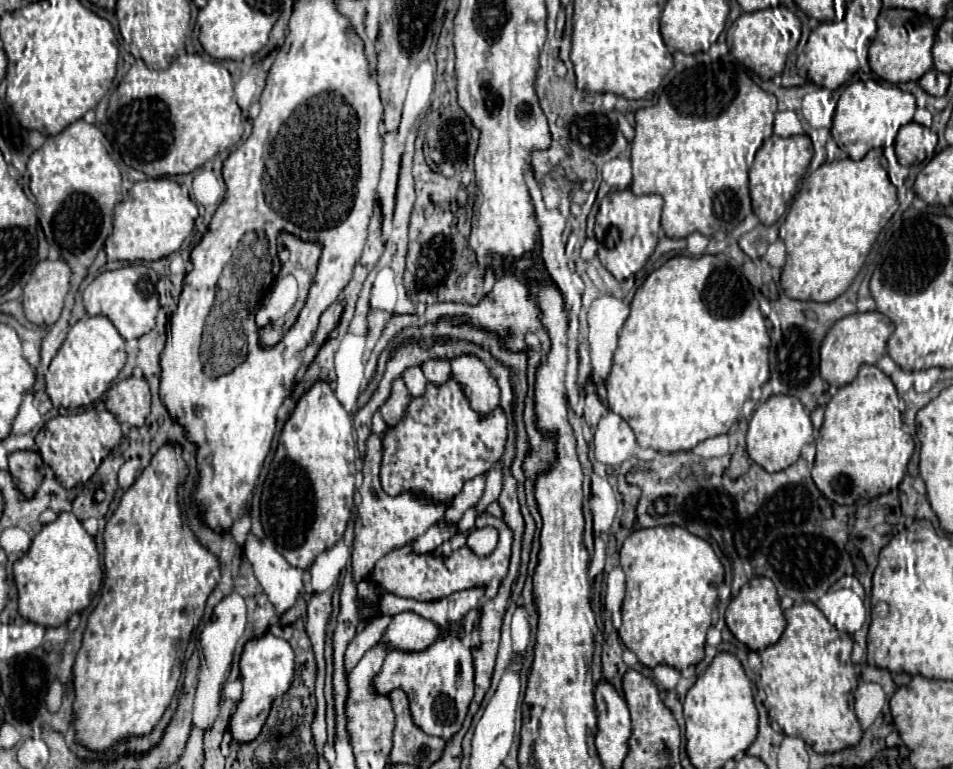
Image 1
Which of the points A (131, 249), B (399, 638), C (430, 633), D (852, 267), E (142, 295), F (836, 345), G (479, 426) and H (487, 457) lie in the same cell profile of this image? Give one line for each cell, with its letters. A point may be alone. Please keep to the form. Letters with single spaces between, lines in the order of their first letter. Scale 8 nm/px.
A
B C
D
E
F
G H

